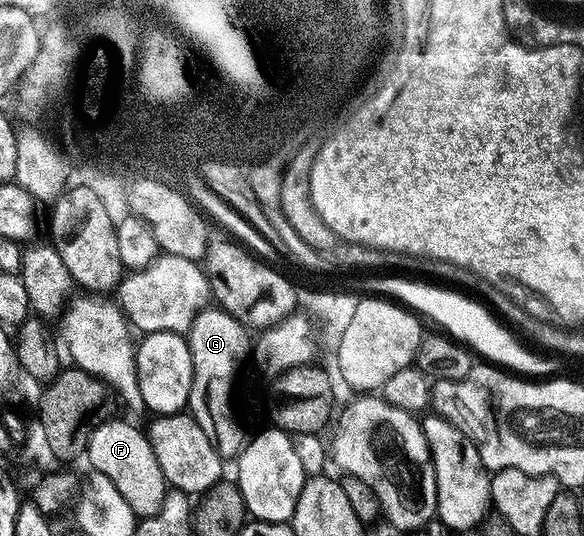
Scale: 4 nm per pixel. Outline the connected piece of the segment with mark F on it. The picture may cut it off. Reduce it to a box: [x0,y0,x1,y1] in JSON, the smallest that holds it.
[86,418,170,518]

